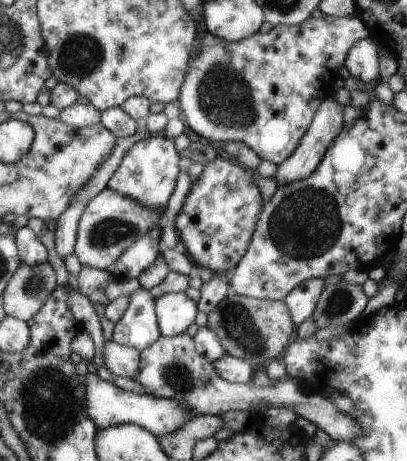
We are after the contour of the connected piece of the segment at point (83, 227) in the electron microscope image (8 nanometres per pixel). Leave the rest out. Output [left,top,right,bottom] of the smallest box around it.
[74,188,163,270]

